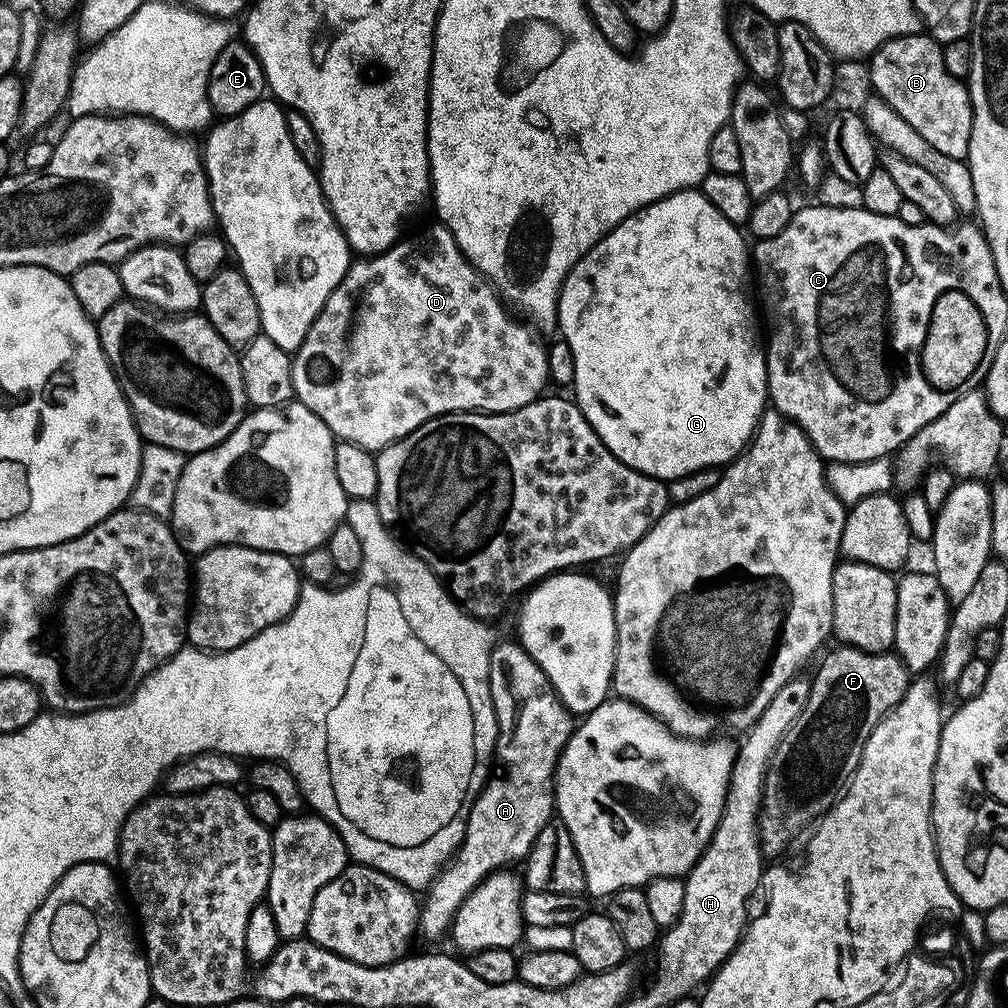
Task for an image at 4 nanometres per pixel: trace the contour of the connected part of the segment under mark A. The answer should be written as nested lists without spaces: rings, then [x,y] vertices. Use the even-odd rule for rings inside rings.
[[[515,639],[504,640],[495,643],[492,648],[490,656],[490,670],[488,671],[488,685],[490,686],[491,702],[495,710],[496,718],[496,746],[494,749],[494,763],[490,768],[490,775],[483,788],[476,793],[476,800],[472,803],[472,809],[468,815],[468,821],[464,827],[464,838],[460,842],[460,847],[455,853],[454,858],[449,859],[447,865],[440,869],[435,880],[428,885],[426,889],[426,895],[428,897],[422,900],[422,903],[418,908],[418,928],[419,931],[424,931],[428,936],[440,936],[449,931],[452,926],[452,918],[455,916],[456,911],[459,910],[461,902],[471,894],[478,885],[483,883],[488,876],[495,872],[507,869],[508,864],[512,864],[515,860],[523,861],[527,857],[529,850],[532,849],[532,844],[538,838],[538,834],[550,823],[554,816],[554,777],[556,775],[556,764],[560,760],[560,752],[564,748],[564,743],[568,741],[569,736],[572,735],[572,729],[574,727],[573,713],[569,712],[561,703],[559,696],[556,695],[556,691],[552,688],[552,683],[548,681],[548,675],[538,666],[538,662],[534,662],[530,658],[530,654],[524,650],[521,644]]]

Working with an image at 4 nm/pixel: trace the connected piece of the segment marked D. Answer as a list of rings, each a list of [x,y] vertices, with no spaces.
[[[439,222],[433,224],[432,232],[412,236],[409,240],[401,238],[387,252],[357,259],[360,260],[357,264],[356,261],[349,263],[348,273],[324,303],[324,309],[310,326],[306,338],[300,341],[300,347],[295,349],[292,356],[292,391],[295,399],[305,404],[332,431],[337,441],[379,450],[418,430],[418,426],[427,420],[445,416],[447,412],[513,412],[541,399],[544,384],[549,383],[547,347],[536,341],[535,334],[526,325],[508,316],[507,310],[500,305],[501,297],[497,289],[465,258],[464,251],[457,246],[450,230]]]

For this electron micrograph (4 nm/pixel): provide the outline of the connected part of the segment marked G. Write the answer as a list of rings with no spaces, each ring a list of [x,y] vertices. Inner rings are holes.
[[[681,190],[672,192],[669,196],[663,196],[660,200],[654,201],[653,204],[646,205],[645,208],[639,208],[632,216],[627,216],[617,228],[612,228],[601,240],[596,243],[589,252],[584,255],[581,260],[571,268],[568,276],[564,279],[563,286],[560,287],[560,302],[558,305],[558,329],[559,335],[570,346],[570,350],[574,354],[574,389],[576,388],[575,403],[580,405],[582,414],[590,422],[590,426],[598,434],[598,438],[602,438],[602,442],[615,454],[615,456],[626,466],[630,466],[634,470],[638,470],[642,474],[652,476],[656,480],[669,481],[679,476],[690,474],[694,470],[702,470],[703,468],[720,468],[727,466],[748,447],[759,424],[761,416],[766,411],[766,405],[769,403],[768,398],[768,361],[766,352],[762,344],[762,336],[756,333],[756,308],[752,305],[752,296],[748,293],[748,272],[750,276],[750,248],[744,245],[745,233],[741,231],[737,225],[729,222],[726,218],[722,218],[722,214],[718,214],[718,210],[714,208],[711,202],[704,197],[703,191],[700,190]]]

